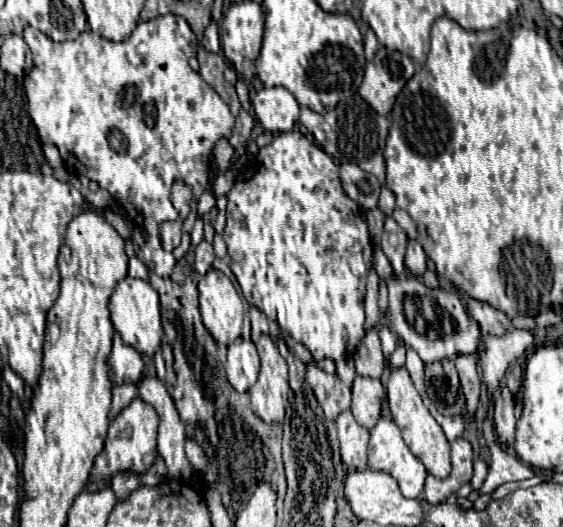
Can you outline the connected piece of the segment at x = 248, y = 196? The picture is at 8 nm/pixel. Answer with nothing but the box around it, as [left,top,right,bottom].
[223,129,373,361]

